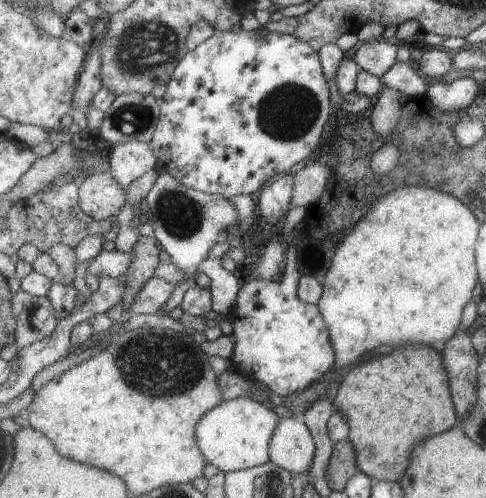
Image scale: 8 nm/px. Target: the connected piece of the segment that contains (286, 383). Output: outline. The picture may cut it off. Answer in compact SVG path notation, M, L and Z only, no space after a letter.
M295 244L289 246L286 260L285 270L279 282L267 279L246 279L231 313L236 344L231 358L233 366L245 371L253 381L263 383L272 394L280 396L305 390L313 382L317 382L323 374L331 371L336 366L337 360L330 328L327 326L319 305L306 303L299 298L298 286L302 274L297 270L297 248L295 248Z

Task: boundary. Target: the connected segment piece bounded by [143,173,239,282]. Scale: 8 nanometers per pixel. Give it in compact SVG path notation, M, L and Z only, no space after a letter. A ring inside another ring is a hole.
M169 173L159 174L145 196L143 208L143 216L153 222L154 235L161 247L169 254L171 262L182 270L182 282L195 279L199 264L209 256L209 250L237 228L239 220L239 213L229 199L189 188Z

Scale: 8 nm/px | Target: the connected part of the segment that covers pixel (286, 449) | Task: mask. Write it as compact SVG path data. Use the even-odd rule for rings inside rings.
M302 416L279 421L270 442L270 460L294 474L309 472L318 446L314 434Z

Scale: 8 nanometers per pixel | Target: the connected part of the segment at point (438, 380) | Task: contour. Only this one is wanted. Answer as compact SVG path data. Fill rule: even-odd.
M412 343L402 346L389 356L379 356L371 362L365 362L353 368L341 384L339 396L333 398L334 407L341 410L350 424L350 439L354 442L358 467L376 482L401 482L410 468L414 448L425 438L441 434L453 426L457 426L459 416L455 410L454 398L449 388L449 376L443 366L441 352L434 346Z

